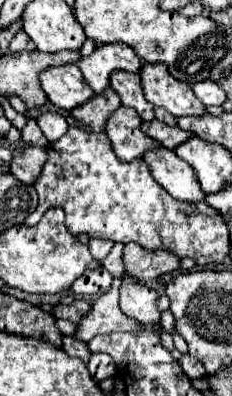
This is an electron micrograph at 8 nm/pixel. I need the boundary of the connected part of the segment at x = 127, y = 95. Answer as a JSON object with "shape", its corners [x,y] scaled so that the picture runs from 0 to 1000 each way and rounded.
{"shape":[[[491,179],[491,189],[474,189],[474,220],[517,240],[526,265],[578,270],[595,280],[612,306],[655,306],[664,301],[664,270],[621,250],[595,184]]]}

